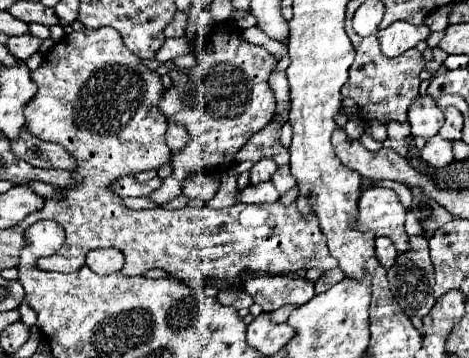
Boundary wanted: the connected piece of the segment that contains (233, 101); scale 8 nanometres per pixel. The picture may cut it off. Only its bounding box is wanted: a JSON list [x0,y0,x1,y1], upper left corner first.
[153,23,277,203]

